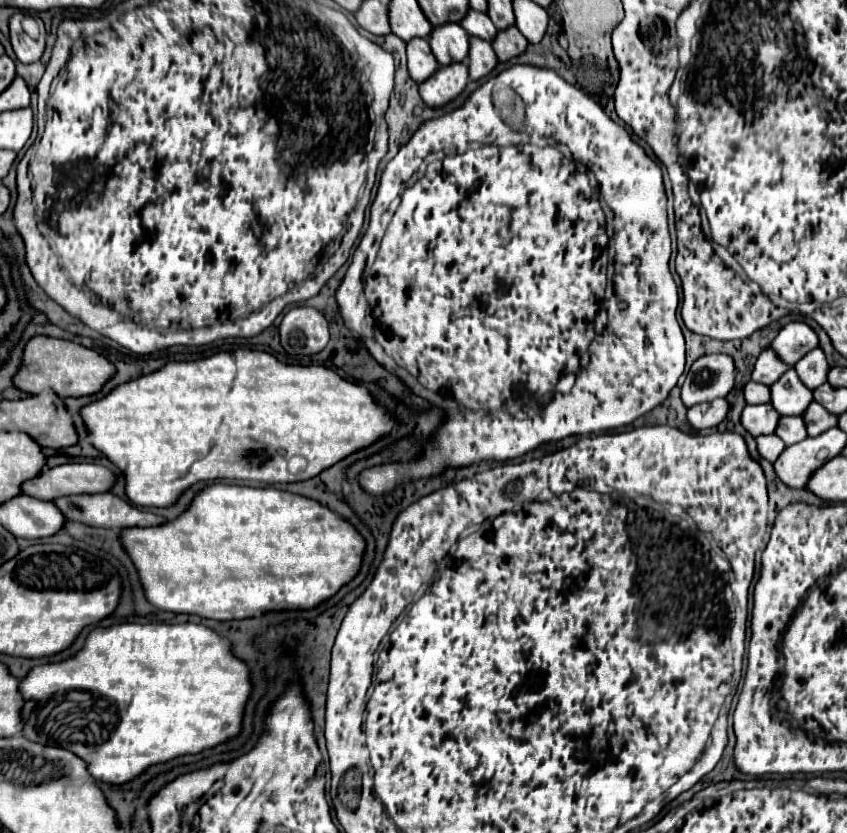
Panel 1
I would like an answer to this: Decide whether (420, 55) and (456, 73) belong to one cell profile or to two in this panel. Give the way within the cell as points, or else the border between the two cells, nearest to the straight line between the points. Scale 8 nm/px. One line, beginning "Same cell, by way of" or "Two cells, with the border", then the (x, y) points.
Two cells, with the border (417, 84), (420, 84), (422, 81), (428, 79), (428, 77), (431, 77), (432, 73), (436, 72), (436, 69), (438, 69), (439, 65)

